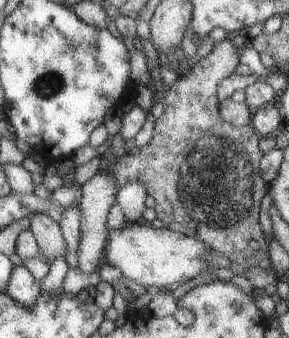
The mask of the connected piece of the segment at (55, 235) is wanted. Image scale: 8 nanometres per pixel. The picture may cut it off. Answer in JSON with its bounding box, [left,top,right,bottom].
[29,212,68,263]

